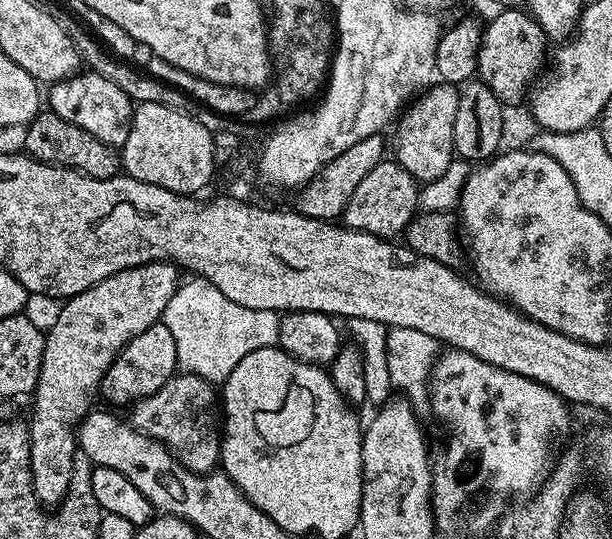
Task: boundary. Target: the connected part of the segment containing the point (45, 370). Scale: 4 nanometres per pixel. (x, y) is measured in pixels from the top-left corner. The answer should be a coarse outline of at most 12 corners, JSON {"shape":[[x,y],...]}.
{"shape":[[173,262],[62,302],[28,422],[42,506],[68,492],[78,423],[112,360],[161,323]]}

